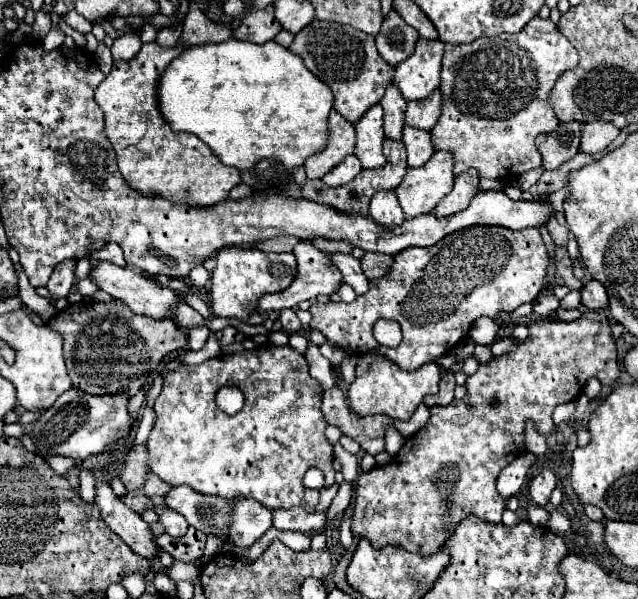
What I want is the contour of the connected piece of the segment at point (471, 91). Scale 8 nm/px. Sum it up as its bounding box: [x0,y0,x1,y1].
[431,17,577,179]

